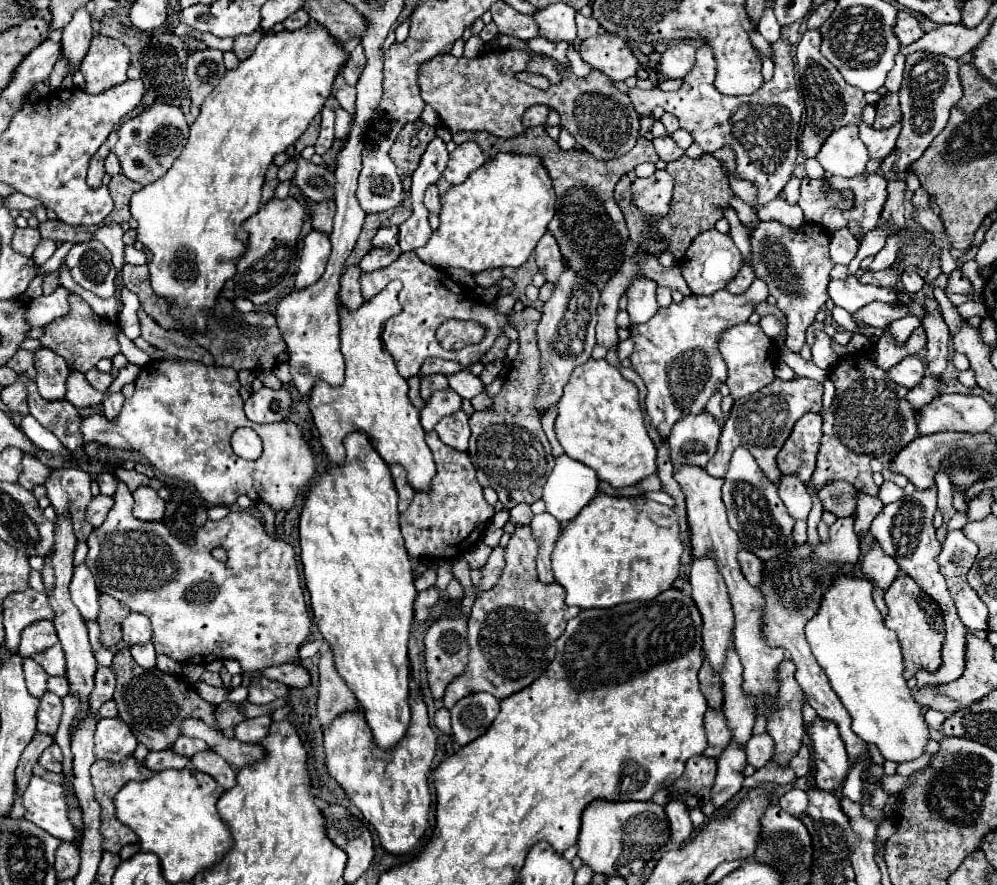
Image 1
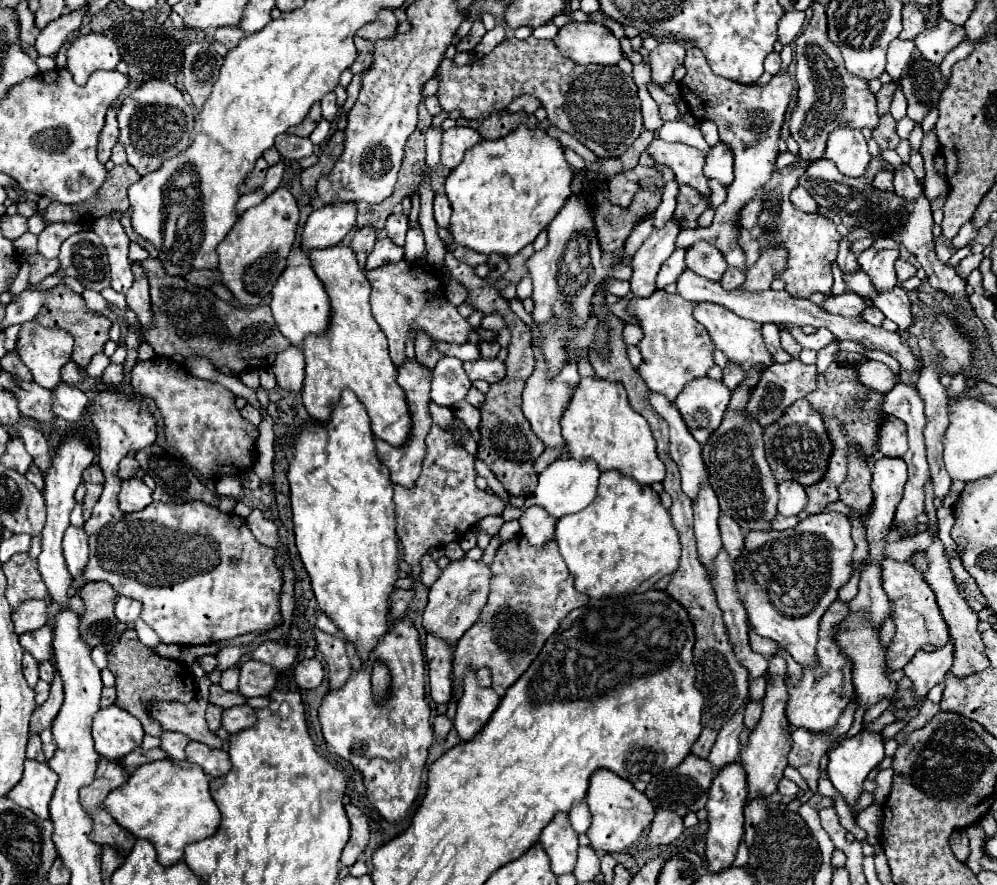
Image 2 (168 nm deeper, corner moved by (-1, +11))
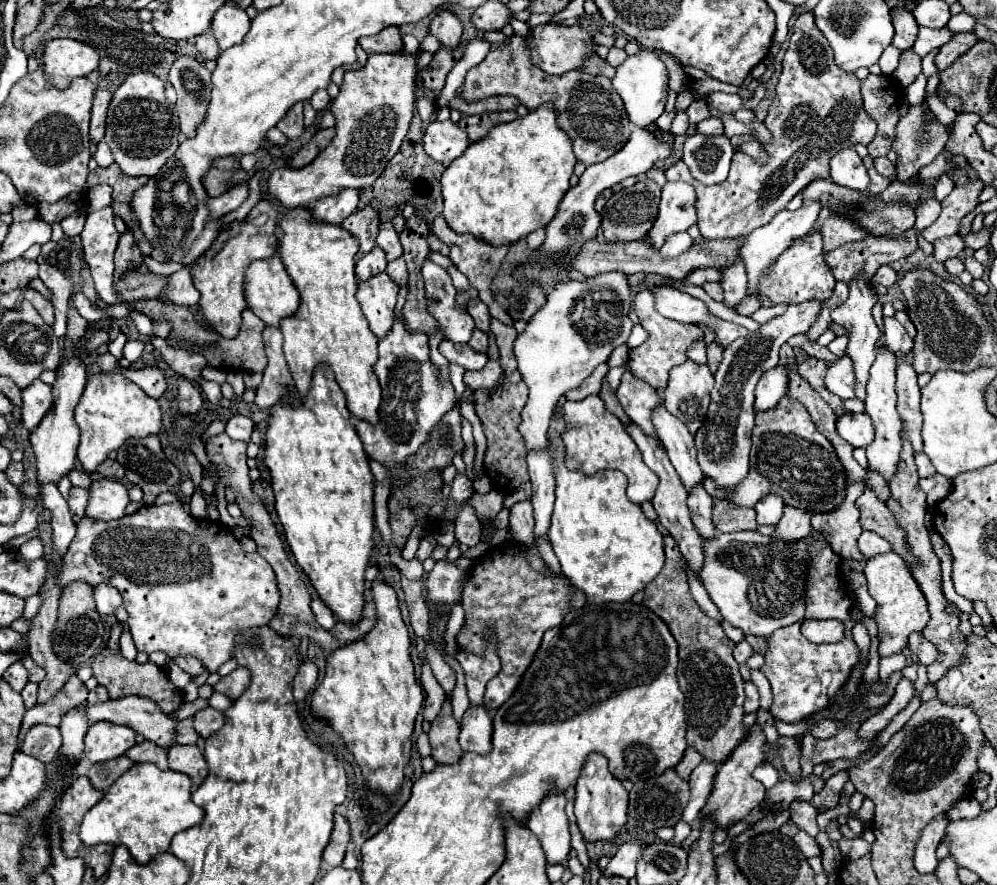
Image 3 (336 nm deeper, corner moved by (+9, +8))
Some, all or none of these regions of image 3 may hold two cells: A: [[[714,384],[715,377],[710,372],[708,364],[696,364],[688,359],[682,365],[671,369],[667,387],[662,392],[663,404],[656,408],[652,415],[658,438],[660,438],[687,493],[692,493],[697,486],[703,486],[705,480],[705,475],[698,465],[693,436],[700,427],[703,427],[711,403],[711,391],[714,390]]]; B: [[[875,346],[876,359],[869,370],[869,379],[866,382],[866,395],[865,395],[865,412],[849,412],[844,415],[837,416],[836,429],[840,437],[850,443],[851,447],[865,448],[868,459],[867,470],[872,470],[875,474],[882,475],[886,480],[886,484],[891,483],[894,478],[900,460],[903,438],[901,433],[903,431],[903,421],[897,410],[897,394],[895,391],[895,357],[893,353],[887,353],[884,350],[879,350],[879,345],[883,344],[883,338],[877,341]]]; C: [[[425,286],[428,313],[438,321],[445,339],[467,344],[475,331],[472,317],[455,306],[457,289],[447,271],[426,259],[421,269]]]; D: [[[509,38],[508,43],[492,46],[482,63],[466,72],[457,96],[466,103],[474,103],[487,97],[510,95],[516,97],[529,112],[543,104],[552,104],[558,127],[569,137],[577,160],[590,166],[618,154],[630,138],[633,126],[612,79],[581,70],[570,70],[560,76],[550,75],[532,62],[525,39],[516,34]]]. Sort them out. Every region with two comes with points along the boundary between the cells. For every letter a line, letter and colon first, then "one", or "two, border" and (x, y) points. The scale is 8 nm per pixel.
A: two, border (663, 403), (663, 406), (693, 435)
B: two, border (865, 411), (871, 419), (874, 428), (873, 439), (865, 448)
C: one
D: one

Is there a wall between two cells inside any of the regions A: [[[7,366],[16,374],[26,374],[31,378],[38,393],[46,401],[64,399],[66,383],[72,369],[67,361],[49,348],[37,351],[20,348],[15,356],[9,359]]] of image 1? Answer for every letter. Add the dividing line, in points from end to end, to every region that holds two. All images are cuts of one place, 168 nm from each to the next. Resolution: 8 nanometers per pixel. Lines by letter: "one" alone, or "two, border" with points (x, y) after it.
A: two, border (34, 351), (35, 376), (33, 380)

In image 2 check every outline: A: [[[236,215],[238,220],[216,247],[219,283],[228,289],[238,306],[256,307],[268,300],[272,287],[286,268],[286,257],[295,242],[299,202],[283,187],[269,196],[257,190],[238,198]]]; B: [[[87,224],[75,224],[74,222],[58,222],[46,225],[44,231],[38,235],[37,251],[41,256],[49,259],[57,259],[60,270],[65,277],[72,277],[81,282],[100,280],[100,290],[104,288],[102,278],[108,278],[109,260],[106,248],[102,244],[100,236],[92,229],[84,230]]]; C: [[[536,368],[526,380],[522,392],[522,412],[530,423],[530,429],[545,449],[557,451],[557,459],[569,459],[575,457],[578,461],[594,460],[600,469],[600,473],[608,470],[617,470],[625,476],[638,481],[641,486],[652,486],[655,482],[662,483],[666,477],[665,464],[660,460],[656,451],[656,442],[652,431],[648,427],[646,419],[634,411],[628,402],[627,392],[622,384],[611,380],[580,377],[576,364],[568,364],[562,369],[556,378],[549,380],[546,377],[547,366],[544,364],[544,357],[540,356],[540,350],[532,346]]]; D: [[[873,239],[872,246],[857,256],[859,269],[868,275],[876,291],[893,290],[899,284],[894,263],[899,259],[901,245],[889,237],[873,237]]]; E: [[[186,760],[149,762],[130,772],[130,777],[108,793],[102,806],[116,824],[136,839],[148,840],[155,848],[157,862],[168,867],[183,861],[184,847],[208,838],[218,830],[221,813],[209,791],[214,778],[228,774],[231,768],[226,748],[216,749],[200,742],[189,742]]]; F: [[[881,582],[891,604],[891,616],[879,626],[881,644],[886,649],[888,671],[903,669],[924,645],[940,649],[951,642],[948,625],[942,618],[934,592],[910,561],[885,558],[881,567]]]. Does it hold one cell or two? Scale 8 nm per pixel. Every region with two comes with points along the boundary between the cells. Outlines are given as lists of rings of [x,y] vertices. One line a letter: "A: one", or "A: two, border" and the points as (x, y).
A: two, border (267, 196), (259, 203), (248, 207), (239, 217)
B: two, border (83, 230), (73, 233), (61, 244), (56, 255), (57, 258)
C: two, border (581, 377), (560, 416), (561, 436), (571, 456)
D: one
E: two, border (185, 760), (196, 763), (213, 778)
F: two, border (891, 616), (895, 629), (887, 649)

